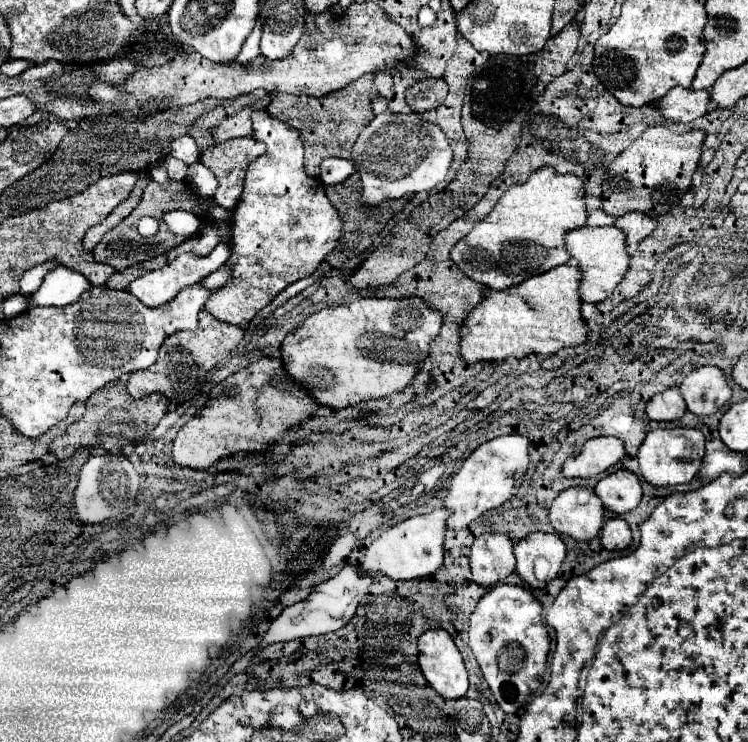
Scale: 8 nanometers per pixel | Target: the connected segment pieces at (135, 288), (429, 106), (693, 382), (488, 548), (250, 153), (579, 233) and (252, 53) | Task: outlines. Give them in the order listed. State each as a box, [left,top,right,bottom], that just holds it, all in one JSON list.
[[128,244,230,308],[406,78,448,112],[680,366,732,414],[470,534,516,586],[198,138,264,209],[566,226,630,304],[236,22,262,64]]

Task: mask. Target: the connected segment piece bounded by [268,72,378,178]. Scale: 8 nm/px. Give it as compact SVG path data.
M374 72L354 80L346 88L332 92L324 98L310 98L310 96L292 96L292 94L272 94L272 102L268 104L270 116L282 120L290 128L298 130L304 142L304 166L306 174L318 178L320 162L330 156L338 158L352 158L352 148L358 140L358 134L370 124L374 118L372 102L378 98L378 90L374 86Z

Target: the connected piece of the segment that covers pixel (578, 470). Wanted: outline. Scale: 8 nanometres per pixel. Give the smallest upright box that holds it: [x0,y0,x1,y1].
[562,436,626,478]

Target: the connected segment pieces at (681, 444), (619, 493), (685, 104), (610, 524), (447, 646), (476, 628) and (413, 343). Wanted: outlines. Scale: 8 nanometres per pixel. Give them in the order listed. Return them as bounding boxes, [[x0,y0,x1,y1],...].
[[638,428,704,486],[594,470,642,514],[658,86,710,122],[600,518,632,550],[418,630,468,700],[470,584,550,714],[282,298,442,408]]

